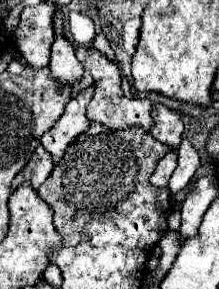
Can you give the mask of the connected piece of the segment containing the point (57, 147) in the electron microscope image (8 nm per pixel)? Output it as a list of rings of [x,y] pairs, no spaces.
[[[93,87],[81,91],[77,97],[73,97],[65,105],[65,113],[59,117],[59,121],[41,137],[41,145],[51,153],[55,165],[61,161],[67,147],[73,143],[75,135],[81,135],[89,127],[85,107],[91,101],[91,91],[93,91]]]

